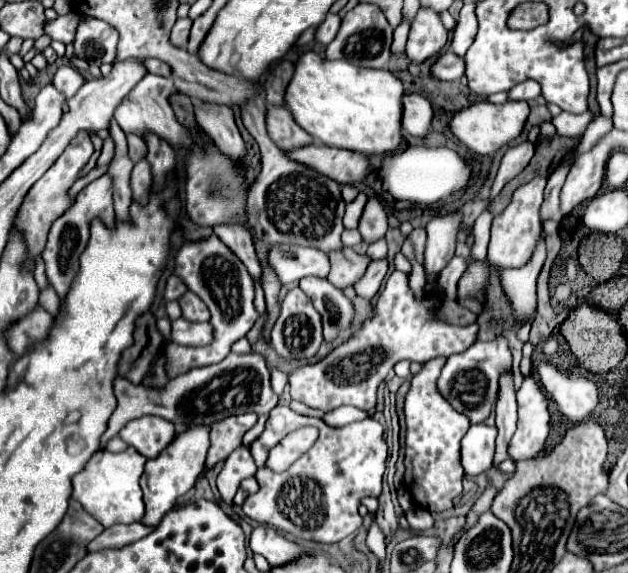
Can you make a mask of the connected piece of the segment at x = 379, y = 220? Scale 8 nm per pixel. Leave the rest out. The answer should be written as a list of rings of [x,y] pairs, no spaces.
[[[369,198],[367,206],[363,210],[361,222],[359,222],[359,232],[363,236],[363,242],[367,242],[367,244],[373,244],[373,242],[377,242],[385,236],[385,232],[387,232],[387,214],[385,214],[379,200]]]

